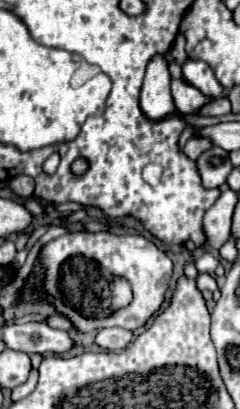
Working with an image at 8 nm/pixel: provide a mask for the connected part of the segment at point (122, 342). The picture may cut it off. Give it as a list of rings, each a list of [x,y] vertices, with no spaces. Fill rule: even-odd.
[[[125,328],[99,330],[95,340],[103,350],[125,350],[133,342],[133,332]]]

